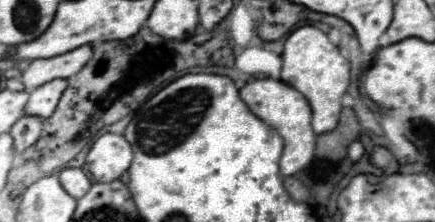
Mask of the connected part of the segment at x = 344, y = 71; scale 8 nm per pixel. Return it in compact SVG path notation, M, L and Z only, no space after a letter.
M301 26L293 30L285 42L283 50L283 72L281 80L293 88L297 88L313 110L313 130L315 134L329 132L337 126L341 112L341 96L349 88L349 60L343 58L339 48L331 44L325 32L315 26Z

